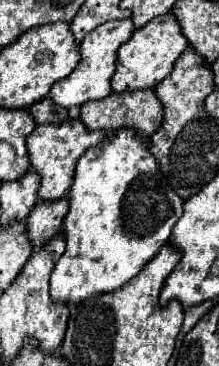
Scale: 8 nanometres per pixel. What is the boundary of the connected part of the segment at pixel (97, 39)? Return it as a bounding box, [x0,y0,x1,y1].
[50,20,134,110]

